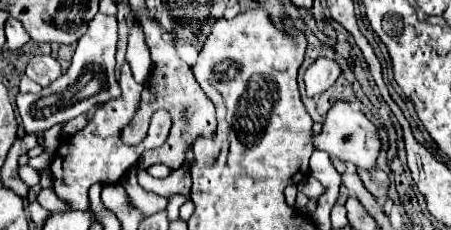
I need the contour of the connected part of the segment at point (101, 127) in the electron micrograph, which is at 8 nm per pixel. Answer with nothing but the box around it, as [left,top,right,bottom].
[54,64,170,208]

